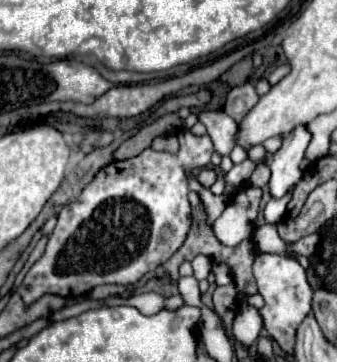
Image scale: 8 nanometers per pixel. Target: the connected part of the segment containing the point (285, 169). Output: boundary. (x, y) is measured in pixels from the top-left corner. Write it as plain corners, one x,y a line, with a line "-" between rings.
301,124
285,136
281,148
273,154
273,158
269,162
271,180
267,184
273,198
283,196
293,184
297,184
301,180
299,164
305,156
309,142
311,142
311,132
307,130
305,124

